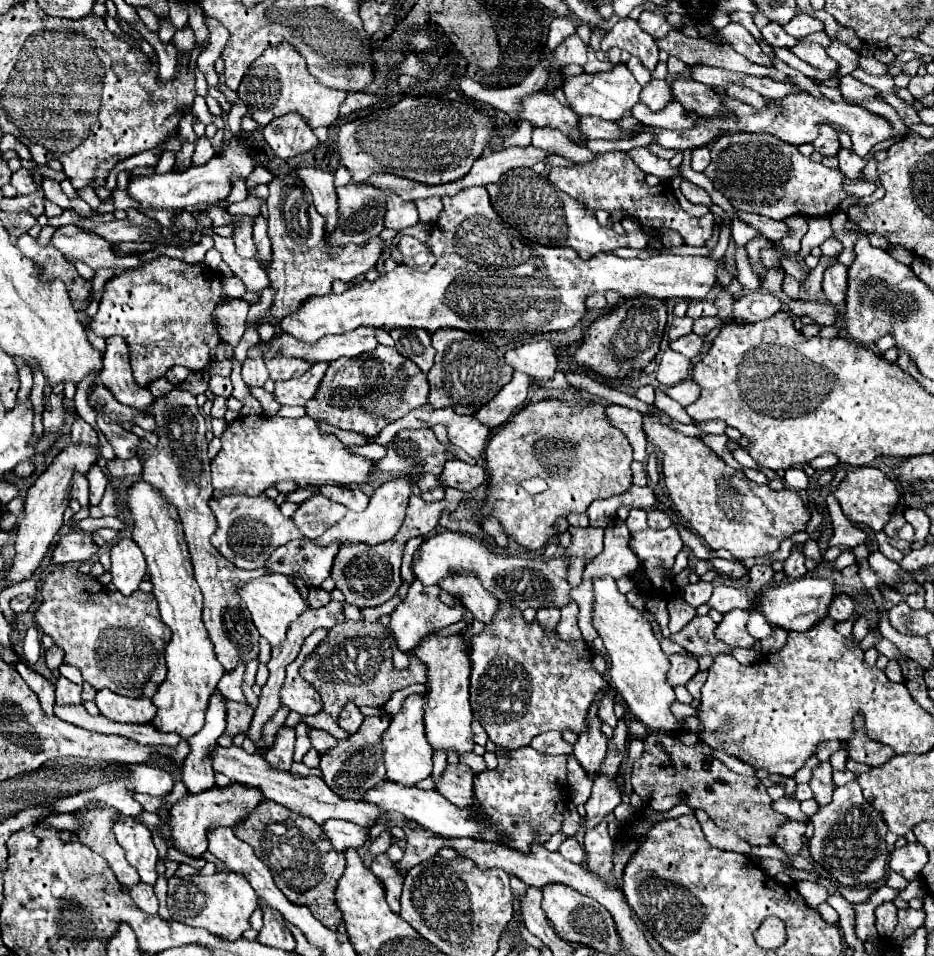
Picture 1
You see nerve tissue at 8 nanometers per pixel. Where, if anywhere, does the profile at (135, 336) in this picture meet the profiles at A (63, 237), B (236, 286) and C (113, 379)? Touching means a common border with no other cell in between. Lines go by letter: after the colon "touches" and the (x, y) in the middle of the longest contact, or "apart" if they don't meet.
A: touches (130, 268)
B: touches (223, 289)
C: touches (129, 358)

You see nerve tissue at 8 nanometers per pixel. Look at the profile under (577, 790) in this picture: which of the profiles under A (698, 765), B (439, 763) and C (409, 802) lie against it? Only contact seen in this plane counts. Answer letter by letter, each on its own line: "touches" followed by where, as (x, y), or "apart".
A: apart
B: apart
C: touches (566, 778)

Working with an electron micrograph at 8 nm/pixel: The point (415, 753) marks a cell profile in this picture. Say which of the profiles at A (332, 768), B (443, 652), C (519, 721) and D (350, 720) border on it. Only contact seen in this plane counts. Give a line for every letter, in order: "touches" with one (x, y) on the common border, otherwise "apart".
A: touches (382, 748)
B: touches (424, 723)
C: apart
D: apart

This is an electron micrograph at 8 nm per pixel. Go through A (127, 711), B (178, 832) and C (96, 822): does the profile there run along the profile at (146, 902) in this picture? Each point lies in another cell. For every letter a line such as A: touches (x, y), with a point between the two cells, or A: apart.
A: apart
B: apart
C: touches (133, 886)

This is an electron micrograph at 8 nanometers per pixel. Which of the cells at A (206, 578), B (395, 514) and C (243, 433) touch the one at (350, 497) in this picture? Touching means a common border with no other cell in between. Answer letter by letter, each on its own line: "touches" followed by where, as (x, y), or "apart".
A: apart
B: touches (361, 510)
C: touches (336, 483)

